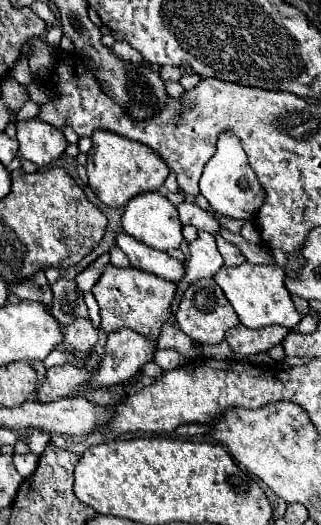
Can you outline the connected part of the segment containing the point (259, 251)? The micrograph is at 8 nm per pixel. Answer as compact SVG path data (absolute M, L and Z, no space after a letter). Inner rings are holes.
M221 226L219 234L225 240L229 240L231 244L237 244L237 248L241 248L241 254L245 256L245 260L249 264L271 264L273 262L273 256L271 256L271 252L269 252L269 248L265 244L249 244L241 234L233 234L223 226Z

